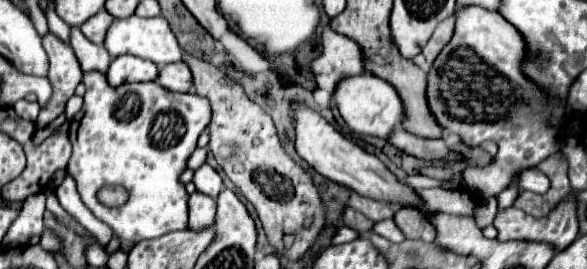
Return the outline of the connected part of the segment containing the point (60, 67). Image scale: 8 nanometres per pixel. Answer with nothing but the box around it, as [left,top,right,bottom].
[35,33,83,129]

